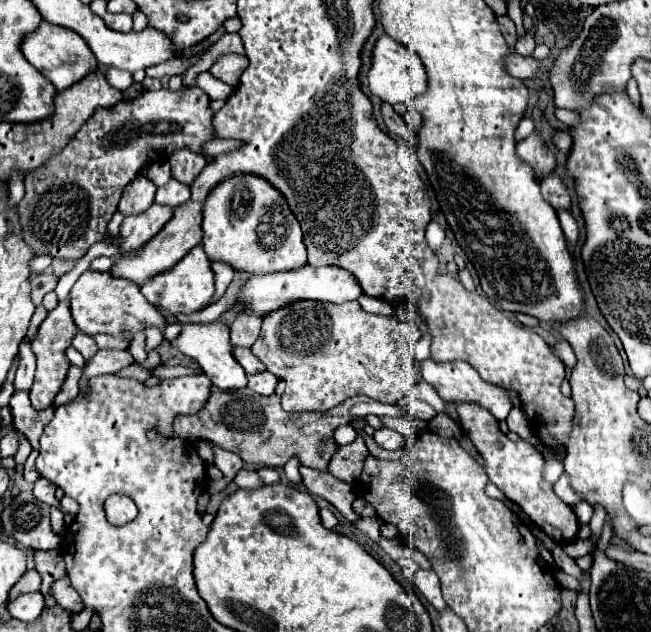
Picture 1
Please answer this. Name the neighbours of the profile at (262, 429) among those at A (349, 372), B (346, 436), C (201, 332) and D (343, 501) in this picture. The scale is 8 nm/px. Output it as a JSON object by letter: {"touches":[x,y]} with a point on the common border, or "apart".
{"A":{"touches":[318,411]},"B":{"touches":[335,430]},"C":{"touches":[228,389]},"D":{"touches":[314,468]}}

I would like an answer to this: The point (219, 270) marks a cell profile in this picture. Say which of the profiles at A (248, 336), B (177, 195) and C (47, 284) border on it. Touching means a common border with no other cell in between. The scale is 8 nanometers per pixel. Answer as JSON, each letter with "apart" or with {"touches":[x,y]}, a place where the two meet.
{"A":"apart","B":"apart","C":"apart"}

